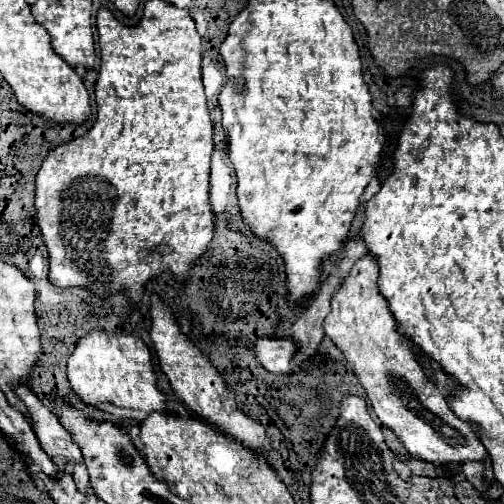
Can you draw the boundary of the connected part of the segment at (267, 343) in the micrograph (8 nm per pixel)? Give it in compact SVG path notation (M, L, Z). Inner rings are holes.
M257 339L255 341L257 361L271 373L295 373L293 355L295 343L291 339Z

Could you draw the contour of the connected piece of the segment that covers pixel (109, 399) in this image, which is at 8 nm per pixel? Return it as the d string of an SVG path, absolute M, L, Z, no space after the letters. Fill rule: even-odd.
M105 331L87 333L75 347L67 361L67 379L75 395L85 403L101 411L107 411L119 419L143 423L153 411L169 413L169 403L163 391L157 387L155 369L147 345L129 335L107 337Z

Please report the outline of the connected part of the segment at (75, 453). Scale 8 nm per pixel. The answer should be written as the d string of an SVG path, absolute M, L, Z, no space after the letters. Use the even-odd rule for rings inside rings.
M19 385L19 387L15 389L15 393L17 393L17 395L21 397L21 401L27 405L27 411L29 411L29 415L31 415L33 431L35 431L35 435L37 435L37 439L39 439L39 443L41 443L41 447L43 447L43 451L51 457L51 461L57 465L57 469L59 469L59 471L67 471L67 473L71 473L71 475L73 475L75 485L77 485L77 489L79 489L81 493L91 493L87 467L85 467L85 461L83 461L81 449L79 449L79 445L75 445L75 441L73 441L71 433L69 433L69 431L67 431L67 429L59 423L57 415L55 415L49 407L43 407L43 403L37 399L37 395L35 395L29 387Z

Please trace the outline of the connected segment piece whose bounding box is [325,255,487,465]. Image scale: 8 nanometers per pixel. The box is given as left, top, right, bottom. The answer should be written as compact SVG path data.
M371 255L361 257L353 265L349 277L333 295L331 313L325 317L327 337L351 363L379 421L393 429L413 457L435 465L485 461L487 451L475 427L457 419L447 405L447 395L457 389L455 381L451 381L437 363L431 363L435 369L435 381L427 379L423 367L415 359L415 349L397 333L397 321L391 317L387 301L377 293L377 275L379 265Z

